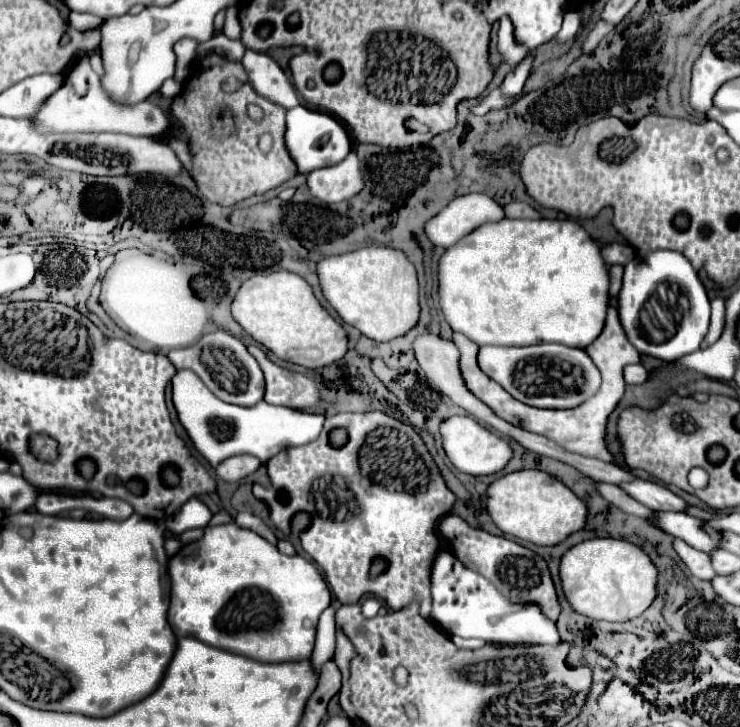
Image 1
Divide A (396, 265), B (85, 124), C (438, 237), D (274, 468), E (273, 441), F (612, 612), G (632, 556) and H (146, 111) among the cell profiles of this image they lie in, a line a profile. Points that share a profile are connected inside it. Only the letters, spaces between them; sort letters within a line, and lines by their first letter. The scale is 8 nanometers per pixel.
A
B H
C
D
E
F G

